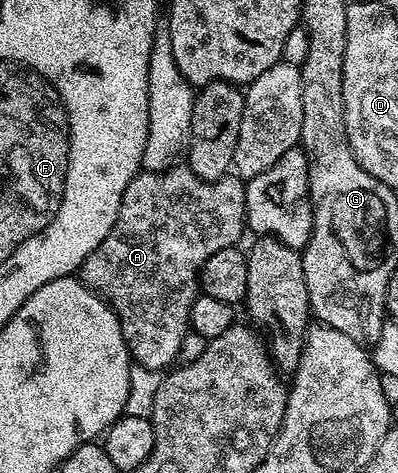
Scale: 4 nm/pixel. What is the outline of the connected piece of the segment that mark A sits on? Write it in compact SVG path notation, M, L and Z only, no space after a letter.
M175 165L167 171L141 170L128 185L128 189L124 189L124 197L120 201L116 221L112 225L108 237L104 237L104 241L100 241L100 245L96 245L96 249L92 249L90 256L82 262L80 278L87 287L91 287L117 313L122 332L126 338L126 348L130 350L131 360L137 366L161 372L163 369L169 368L181 356L182 342L191 334L190 314L192 313L192 303L200 293L200 276L204 261L208 261L208 257L212 257L212 253L220 253L220 249L235 246L239 242L238 238L241 237L242 231L245 232L246 230L246 183L237 177L227 177L209 183L196 177L196 173L188 165L182 165L182 167Z

